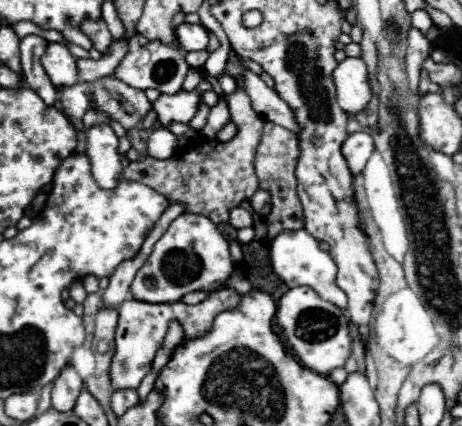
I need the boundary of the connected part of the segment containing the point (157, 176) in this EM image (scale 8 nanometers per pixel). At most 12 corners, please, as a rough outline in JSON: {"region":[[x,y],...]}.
{"region":[[242,89],[227,98],[238,132],[170,159],[130,161],[124,179],[186,213],[226,223],[260,189],[252,161],[264,121]]}

